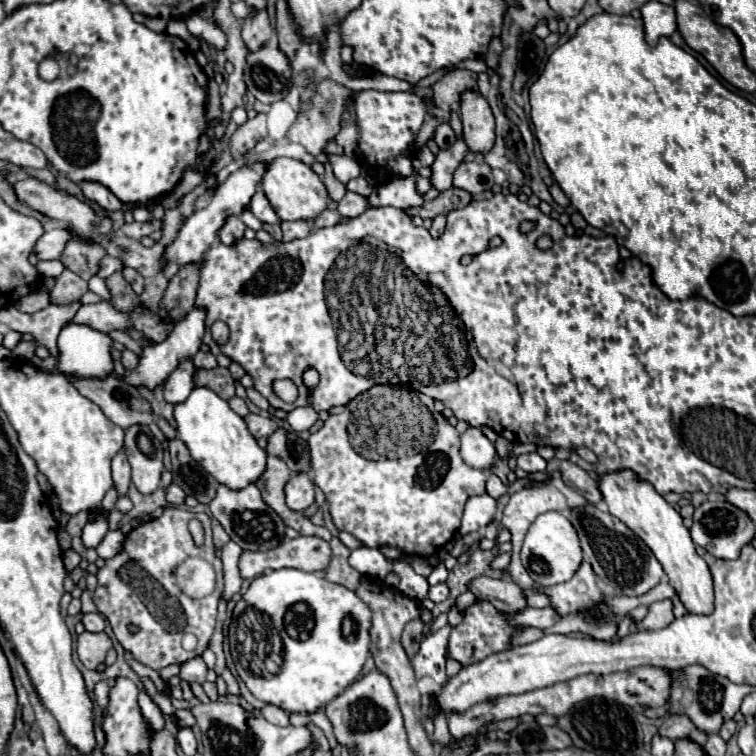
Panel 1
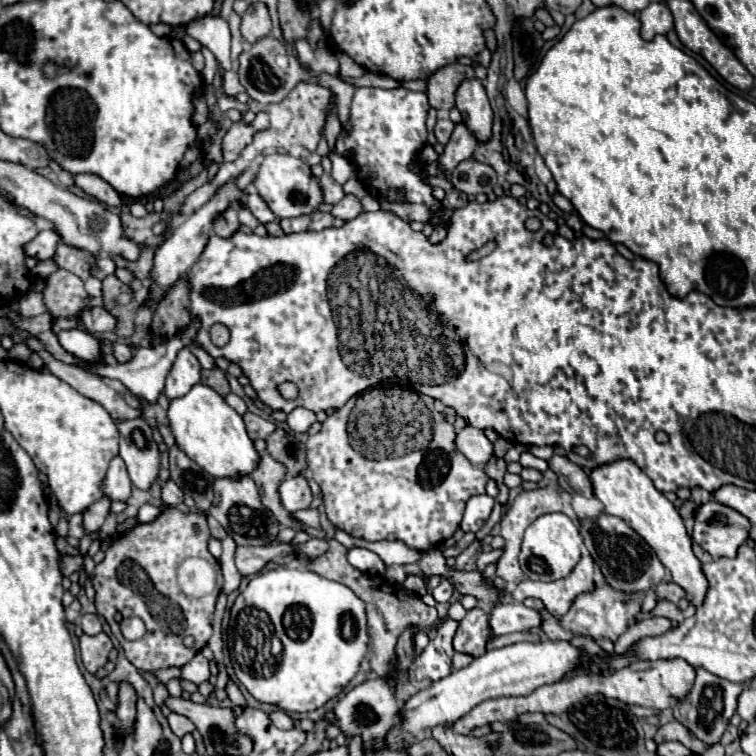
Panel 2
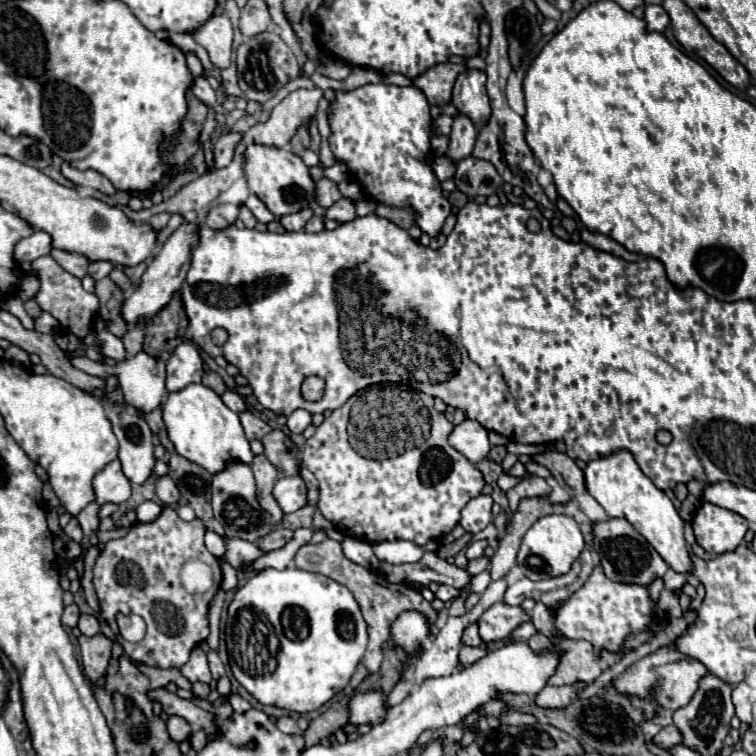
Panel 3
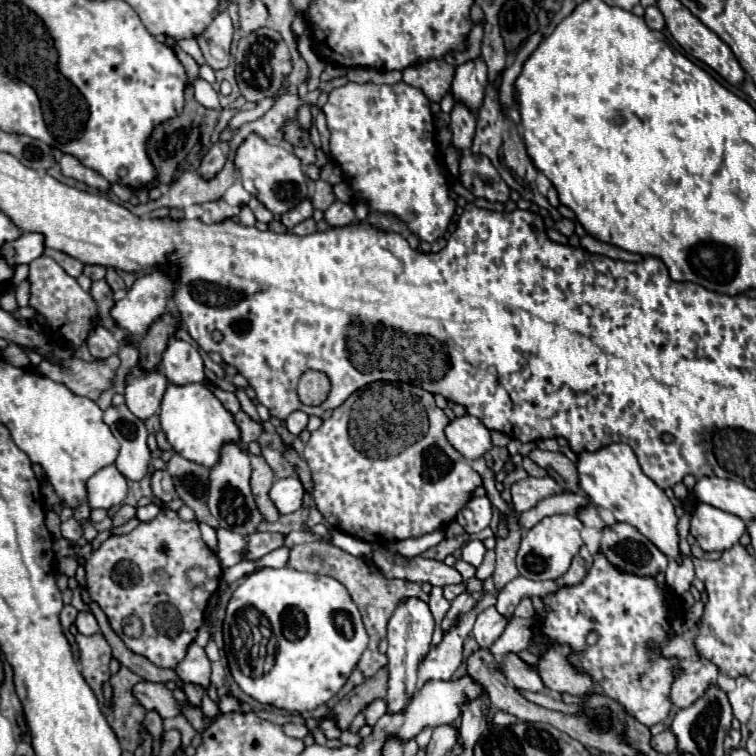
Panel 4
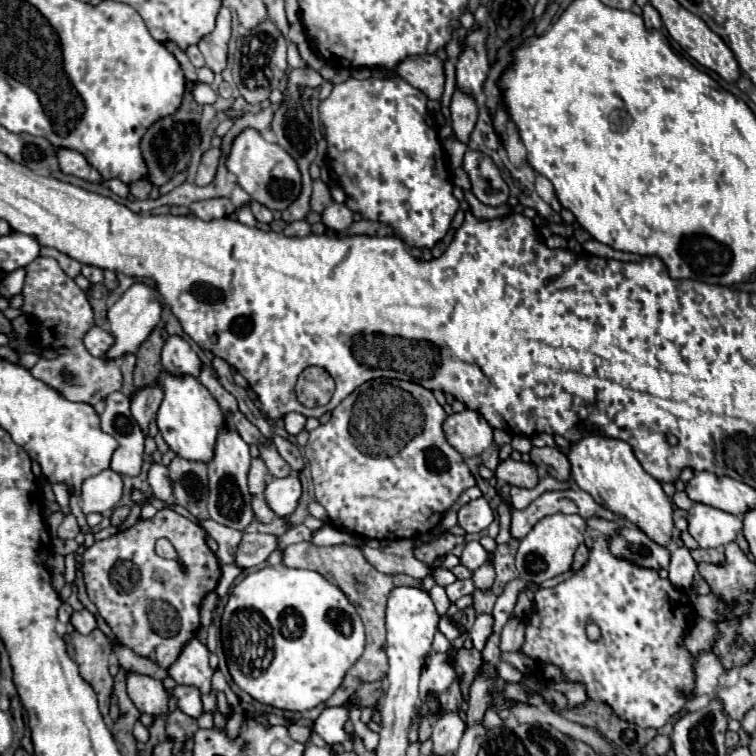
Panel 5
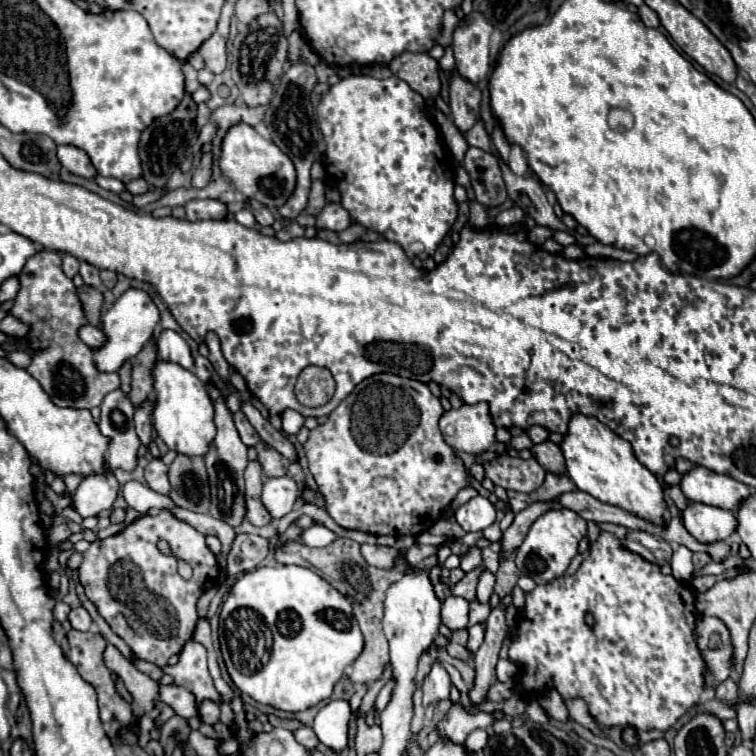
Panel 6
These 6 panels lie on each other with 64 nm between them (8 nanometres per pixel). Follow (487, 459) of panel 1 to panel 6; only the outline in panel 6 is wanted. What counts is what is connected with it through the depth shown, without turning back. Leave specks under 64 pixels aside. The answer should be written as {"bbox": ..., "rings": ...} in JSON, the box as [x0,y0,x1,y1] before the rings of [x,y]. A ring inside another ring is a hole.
{"bbox":[440,404,494,454],"rings":[[[462,404],[460,408],[446,410],[440,418],[440,430],[448,446],[452,446],[456,452],[468,452],[468,454],[482,454],[494,444],[494,422],[488,404]]]}

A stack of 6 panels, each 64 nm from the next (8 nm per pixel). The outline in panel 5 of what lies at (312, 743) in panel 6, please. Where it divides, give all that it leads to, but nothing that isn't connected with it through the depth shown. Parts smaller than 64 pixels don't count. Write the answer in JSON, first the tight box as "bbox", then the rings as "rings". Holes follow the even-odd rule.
{"bbox":[288,724,310,744],"rings":[[[292,724],[292,726],[288,728],[288,732],[290,732],[290,736],[292,736],[296,742],[302,742],[302,744],[310,742],[310,728],[306,728],[306,726],[296,726],[296,724]]]}

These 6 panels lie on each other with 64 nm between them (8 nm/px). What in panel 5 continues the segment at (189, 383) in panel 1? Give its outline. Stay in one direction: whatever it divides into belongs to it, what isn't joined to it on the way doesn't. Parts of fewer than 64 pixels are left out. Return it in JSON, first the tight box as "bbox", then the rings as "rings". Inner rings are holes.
{"bbox":[162,336,200,374],"rings":[[[166,336],[162,348],[162,368],[174,374],[200,374],[200,358],[180,336]]]}

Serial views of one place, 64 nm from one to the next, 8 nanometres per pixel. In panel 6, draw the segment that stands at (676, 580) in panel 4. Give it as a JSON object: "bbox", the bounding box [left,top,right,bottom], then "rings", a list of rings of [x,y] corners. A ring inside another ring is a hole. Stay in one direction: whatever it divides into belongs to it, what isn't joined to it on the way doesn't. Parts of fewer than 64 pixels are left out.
{"bbox":[670,546,694,582],"rings":[[[680,546],[680,548],[674,552],[674,556],[672,556],[672,560],[670,560],[670,566],[672,566],[672,576],[674,576],[676,580],[680,580],[680,582],[690,582],[692,570],[694,570],[694,566],[692,566],[692,552],[690,552],[688,548]]]}

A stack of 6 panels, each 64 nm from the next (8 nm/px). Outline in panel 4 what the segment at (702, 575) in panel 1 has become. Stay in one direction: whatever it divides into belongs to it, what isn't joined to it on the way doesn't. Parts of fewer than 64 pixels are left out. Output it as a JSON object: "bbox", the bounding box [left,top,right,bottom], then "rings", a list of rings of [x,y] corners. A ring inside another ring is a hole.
{"bbox":[576,444,678,560],"rings":[[[608,444],[604,448],[598,448],[596,452],[584,450],[578,454],[576,468],[578,484],[588,494],[592,504],[610,510],[618,522],[632,524],[668,558],[678,560],[678,516],[674,512],[674,504],[664,494],[664,490],[658,488],[656,482],[642,472],[636,454],[632,452],[632,448],[628,448],[628,444]]]}

